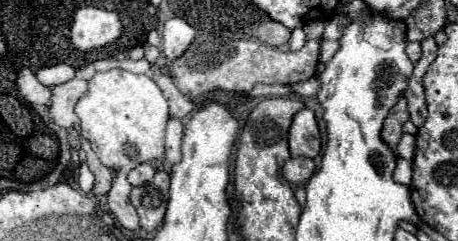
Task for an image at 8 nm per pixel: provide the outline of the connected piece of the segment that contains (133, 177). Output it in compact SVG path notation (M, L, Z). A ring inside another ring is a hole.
M140 163L138 167L134 167L130 173L128 173L128 181L130 185L138 187L138 185L144 185L148 183L156 173L156 167L152 163Z

